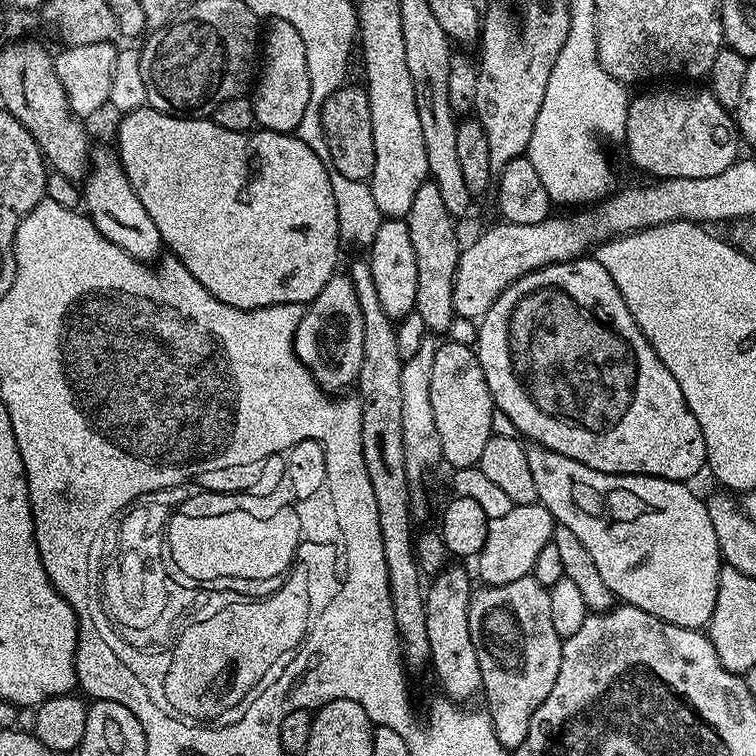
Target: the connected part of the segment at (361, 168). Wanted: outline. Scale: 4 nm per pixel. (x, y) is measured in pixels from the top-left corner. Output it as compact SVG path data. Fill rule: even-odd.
M352 82L334 90L320 107L324 141L328 143L331 167L345 178L371 181L374 174L374 130L370 126L370 102L363 87L355 88Z

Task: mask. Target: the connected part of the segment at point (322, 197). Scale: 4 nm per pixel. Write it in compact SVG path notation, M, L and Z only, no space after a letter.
M145 106L135 108L133 112L125 112L119 117L120 129L116 132L115 151L120 157L128 180L135 183L136 193L146 206L146 214L154 218L154 226L158 226L161 241L167 251L214 294L218 302L235 308L265 308L279 304L299 304L307 306L314 297L326 286L326 282L337 271L336 259L340 256L342 241L339 234L338 209L335 206L334 191L331 190L331 171L329 165L303 144L294 134L283 132L266 132L253 130L239 132L238 130L222 130L211 118L193 118L191 116L172 116L168 112L159 112L157 108Z

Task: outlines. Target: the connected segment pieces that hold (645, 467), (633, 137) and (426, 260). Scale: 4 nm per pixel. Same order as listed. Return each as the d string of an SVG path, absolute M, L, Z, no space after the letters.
M577 258L575 260L567 260L561 264L551 264L545 268L539 268L536 272L526 274L522 278L518 278L492 303L488 313L479 321L474 347L476 356L482 362L482 374L486 374L486 386L490 386L490 394L492 395L492 403L495 411L506 414L506 418L510 418L510 422L516 428L517 433L519 433L521 437L529 436L529 438L532 439L531 443L533 445L543 446L550 450L554 450L558 454L564 454L566 458L572 458L578 462L582 462L586 467L593 468L599 472L619 472L622 476L657 476L663 480L688 482L691 481L691 476L699 474L700 468L702 472L702 469L705 467L708 458L706 454L706 438L702 438L702 426L698 426L698 418L694 418L690 406L686 406L686 398L682 398L682 390L678 390L678 382L674 382L674 374L670 374L670 370L666 366L662 366L658 354L650 346L648 339L642 334L638 322L634 322L634 318L630 314L630 310L626 306L626 302L622 298L618 286L614 286L614 278L610 278L608 271L606 271L595 258Z
M707 87L700 88L672 88L669 92L644 92L641 96L633 95L630 100L629 114L626 118L626 130L623 139L625 145L628 144L628 156L632 159L632 164L636 168L641 168L644 172L656 176L660 180L673 180L674 178L714 178L716 174L722 174L724 170L736 163L741 155L742 141L736 130L736 121L733 113L729 109L723 108L718 102L718 98L714 98L714 94L709 92Z
M432 179L425 180L414 194L414 202L406 217L410 230L410 246L414 246L414 262L418 262L418 294L416 310L422 314L425 329L432 334L447 333L456 319L454 310L454 282L460 261L462 243L456 237L454 217L446 210L442 193Z

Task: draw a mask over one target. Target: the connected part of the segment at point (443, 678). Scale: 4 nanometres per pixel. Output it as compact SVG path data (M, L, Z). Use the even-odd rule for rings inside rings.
M448 566L437 572L427 585L424 598L426 638L430 638L430 668L436 671L436 676L444 687L443 695L453 702L468 702L475 692L477 695L481 691L482 682L478 654L474 650L474 642L470 642L468 621L468 603L474 591L474 584L468 581L466 569L452 567Z

